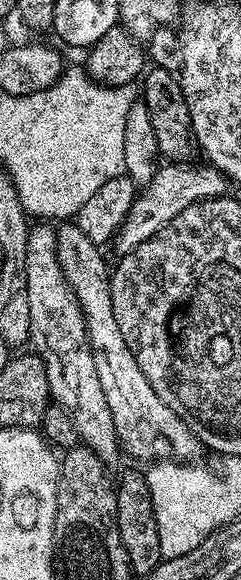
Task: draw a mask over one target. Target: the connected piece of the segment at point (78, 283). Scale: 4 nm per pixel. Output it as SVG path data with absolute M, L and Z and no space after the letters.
M75 222L62 223L56 233L60 268L84 312L85 328L88 330L89 345L94 351L99 383L106 395L107 406L111 409L120 445L137 460L151 462L167 457L175 460L196 459L201 445L186 423L159 398L154 387L147 382L146 375L140 370L120 333L114 304L111 302L109 266L103 260L102 249L91 242Z

